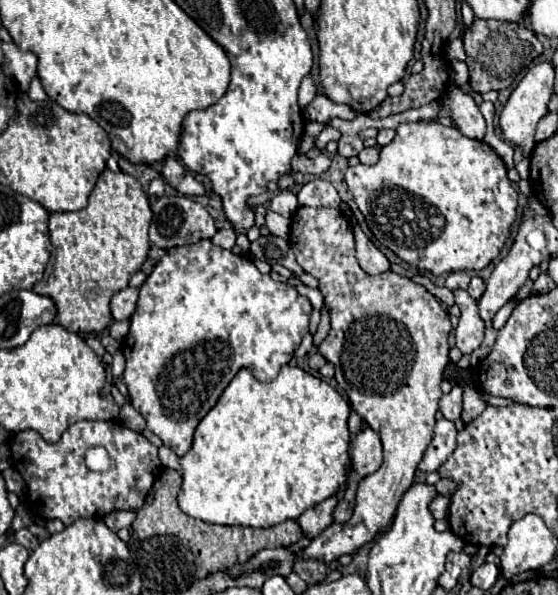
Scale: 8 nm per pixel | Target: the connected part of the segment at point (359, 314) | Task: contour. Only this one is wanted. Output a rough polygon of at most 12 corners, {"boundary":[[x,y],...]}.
{"boundary":[[339,209],[289,243],[319,281],[319,355],[383,441],[347,523],[295,561],[355,555],[393,523],[433,437],[447,311],[355,259]]}

